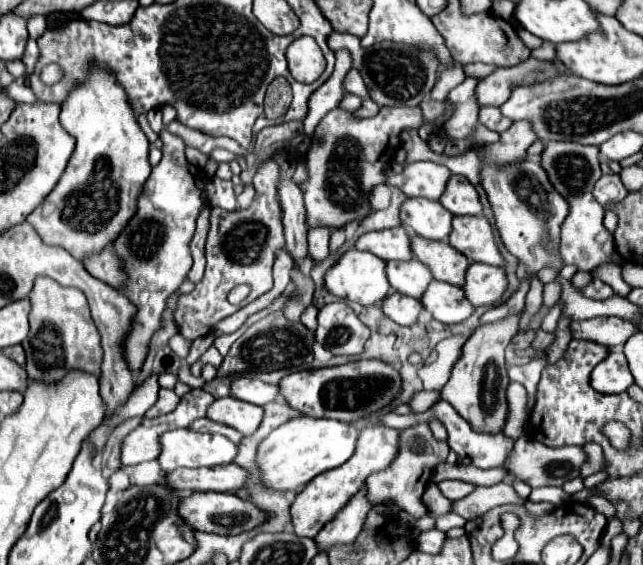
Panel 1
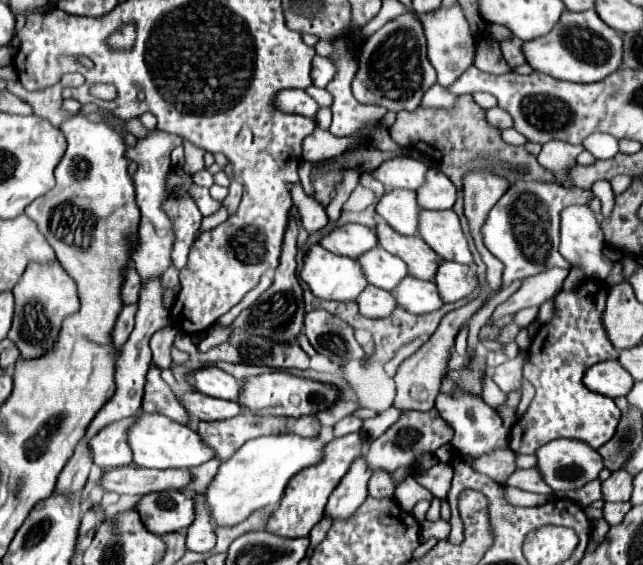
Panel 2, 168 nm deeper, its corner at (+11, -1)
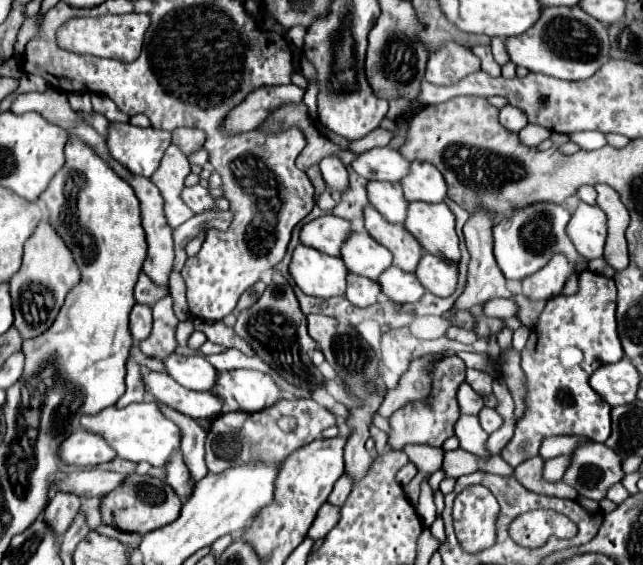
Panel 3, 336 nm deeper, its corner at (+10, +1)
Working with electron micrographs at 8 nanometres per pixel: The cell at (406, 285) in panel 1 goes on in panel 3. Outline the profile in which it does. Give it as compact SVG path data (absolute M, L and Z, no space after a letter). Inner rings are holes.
M356 218L350 221L351 235L345 239L343 245L343 261L349 273L363 275L367 279L377 281L377 277L391 267L391 253L379 245L369 233L367 233L364 220Z

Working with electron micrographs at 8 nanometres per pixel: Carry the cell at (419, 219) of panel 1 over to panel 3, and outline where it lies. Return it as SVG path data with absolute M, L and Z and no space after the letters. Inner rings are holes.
M369 181L367 183L369 203L391 223L403 223L407 217L407 199L399 183Z

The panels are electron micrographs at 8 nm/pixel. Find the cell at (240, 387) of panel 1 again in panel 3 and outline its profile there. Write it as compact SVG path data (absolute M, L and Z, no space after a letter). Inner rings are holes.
M171 353L163 359L167 375L171 375L179 385L193 391L209 391L215 385L217 371L215 367L205 361L201 355L183 357L177 353Z

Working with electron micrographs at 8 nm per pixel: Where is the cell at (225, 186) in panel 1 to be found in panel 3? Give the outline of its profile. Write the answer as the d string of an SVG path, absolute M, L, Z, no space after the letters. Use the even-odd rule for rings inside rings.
M195 185L195 187L187 187L187 189L183 189L181 197L183 197L183 201L189 205L189 209L193 209L195 213L203 213L203 211L215 207L213 197L211 197L209 191L207 191L205 187L201 187L201 185Z

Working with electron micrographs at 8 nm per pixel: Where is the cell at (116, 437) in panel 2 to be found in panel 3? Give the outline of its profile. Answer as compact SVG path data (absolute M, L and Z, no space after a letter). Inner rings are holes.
M83 429L71 433L59 445L59 461L65 465L93 467L99 463L107 463L115 457L117 457L117 453L111 451L111 447L105 443L105 439L101 439L93 433L85 433Z

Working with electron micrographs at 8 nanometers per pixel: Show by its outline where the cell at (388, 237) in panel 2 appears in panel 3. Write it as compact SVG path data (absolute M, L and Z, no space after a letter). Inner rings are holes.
M371 205L365 207L365 229L367 233L379 241L383 247L387 247L393 253L393 263L395 267L403 271L415 271L419 259L421 259L421 245L415 241L415 237L403 227L403 225L393 225L377 213Z

